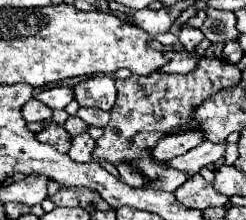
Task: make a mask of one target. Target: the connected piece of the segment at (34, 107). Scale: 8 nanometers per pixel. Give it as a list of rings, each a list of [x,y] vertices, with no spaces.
[[[32,98],[30,102],[24,104],[22,116],[26,122],[38,122],[38,120],[52,120],[52,108],[44,106],[40,100]]]

